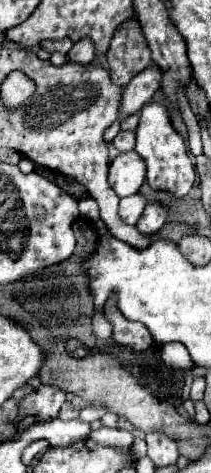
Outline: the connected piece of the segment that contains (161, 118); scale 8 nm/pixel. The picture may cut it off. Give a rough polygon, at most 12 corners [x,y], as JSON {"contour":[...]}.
{"contour":[[159,102],[141,110],[135,150],[147,184],[183,198],[195,182],[181,134]]}

